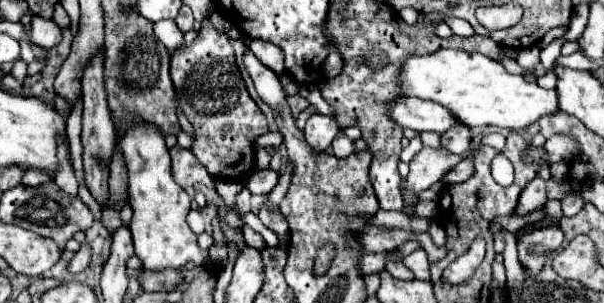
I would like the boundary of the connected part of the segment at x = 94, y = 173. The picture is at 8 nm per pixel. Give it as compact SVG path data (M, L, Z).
M103 52L99 58L93 58L91 66L87 68L83 76L83 132L81 132L81 142L83 142L83 184L89 188L93 198L97 200L99 206L105 206L109 202L109 160L111 152L115 148L115 126L109 116L109 106L107 106L107 92L103 88Z

